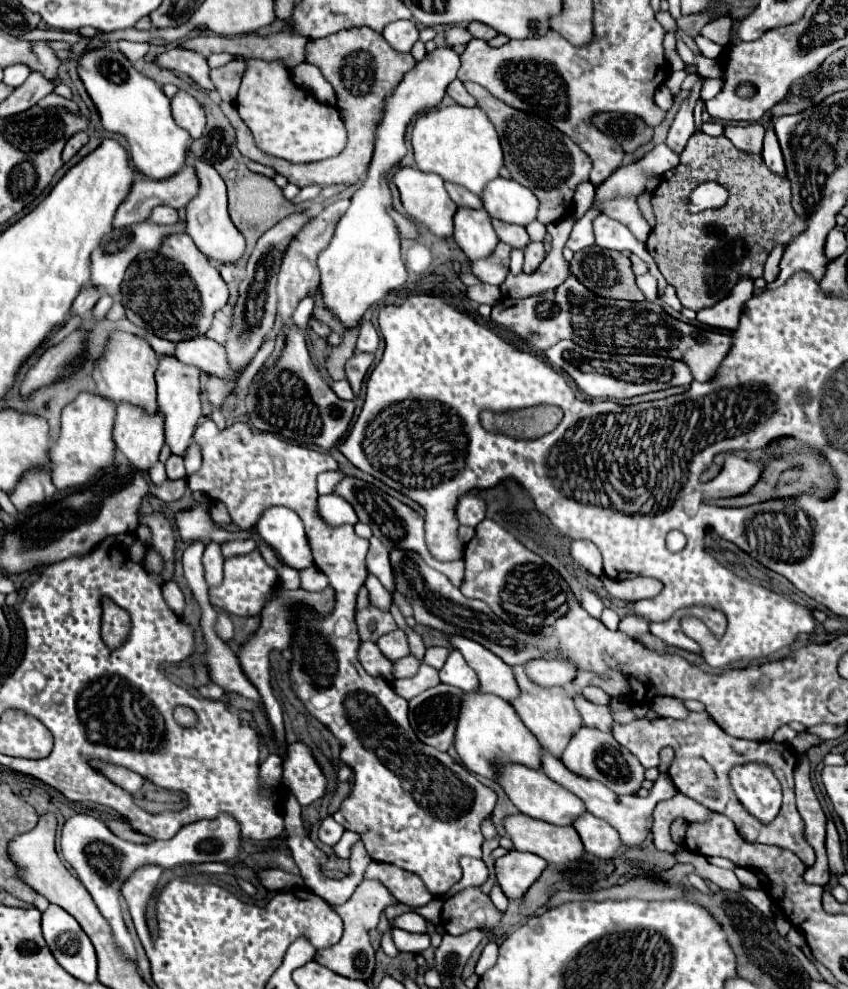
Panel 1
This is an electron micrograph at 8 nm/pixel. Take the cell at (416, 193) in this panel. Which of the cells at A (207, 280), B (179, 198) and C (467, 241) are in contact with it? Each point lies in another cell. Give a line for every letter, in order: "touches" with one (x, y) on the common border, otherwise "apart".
A: apart
B: apart
C: touches (452, 221)

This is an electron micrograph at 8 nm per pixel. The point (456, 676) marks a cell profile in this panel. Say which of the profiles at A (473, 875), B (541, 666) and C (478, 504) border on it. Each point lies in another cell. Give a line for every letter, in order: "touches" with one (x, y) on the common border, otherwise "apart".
A: apart
B: apart
C: apart

